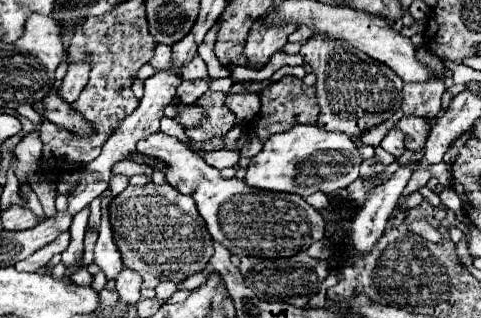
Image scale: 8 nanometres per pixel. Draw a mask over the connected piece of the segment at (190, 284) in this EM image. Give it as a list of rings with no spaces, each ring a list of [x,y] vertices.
[[[209,264],[203,272],[193,274],[193,276],[189,276],[185,282],[181,282],[181,284],[179,284],[179,288],[181,288],[181,290],[195,290],[195,288],[199,288],[199,286],[201,286],[201,282],[205,282],[205,280],[209,278],[209,274],[213,274],[213,272],[217,272],[217,270]]]

